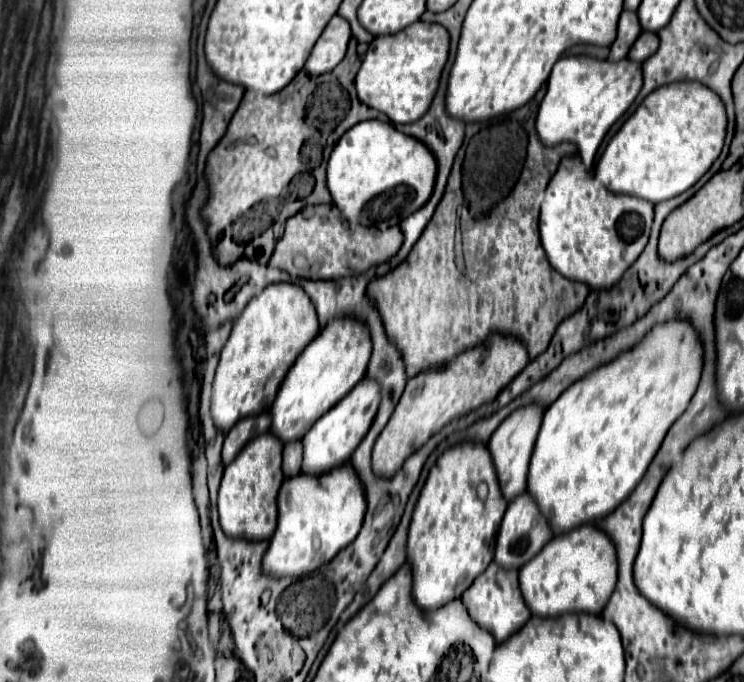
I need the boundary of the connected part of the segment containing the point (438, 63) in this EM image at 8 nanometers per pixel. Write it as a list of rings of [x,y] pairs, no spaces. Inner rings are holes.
[[[417,20],[391,36],[377,36],[363,58],[355,78],[359,100],[369,108],[383,112],[393,124],[419,120],[437,92],[441,70],[449,56],[449,32],[439,24]]]

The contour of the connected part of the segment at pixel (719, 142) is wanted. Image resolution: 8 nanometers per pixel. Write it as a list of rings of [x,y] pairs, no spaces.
[[[699,82],[663,86],[627,118],[595,166],[595,178],[613,194],[635,196],[651,204],[689,190],[717,160],[723,148],[727,116],[721,98]]]

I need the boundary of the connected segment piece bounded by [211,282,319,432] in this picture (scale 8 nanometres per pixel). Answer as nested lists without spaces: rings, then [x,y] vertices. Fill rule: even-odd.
[[[279,282],[269,284],[259,296],[255,296],[233,322],[231,336],[221,350],[211,394],[211,416],[215,426],[227,432],[243,416],[267,412],[283,376],[317,332],[317,314],[303,288]]]

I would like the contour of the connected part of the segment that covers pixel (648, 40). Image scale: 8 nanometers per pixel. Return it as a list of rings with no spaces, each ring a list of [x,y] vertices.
[[[643,32],[643,34],[635,40],[635,44],[631,46],[631,52],[627,54],[627,58],[633,60],[633,62],[645,62],[645,60],[657,50],[657,46],[659,46],[657,34],[653,34],[653,32]]]

